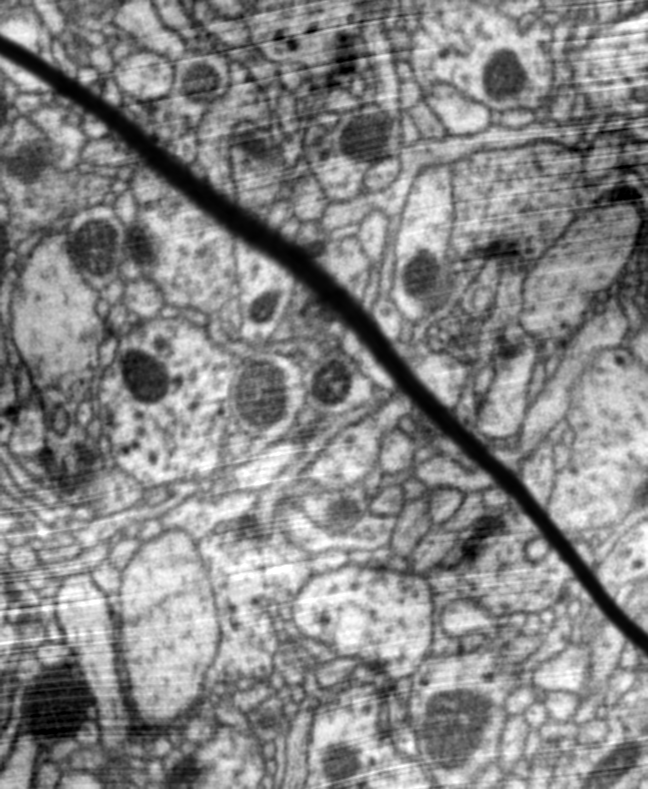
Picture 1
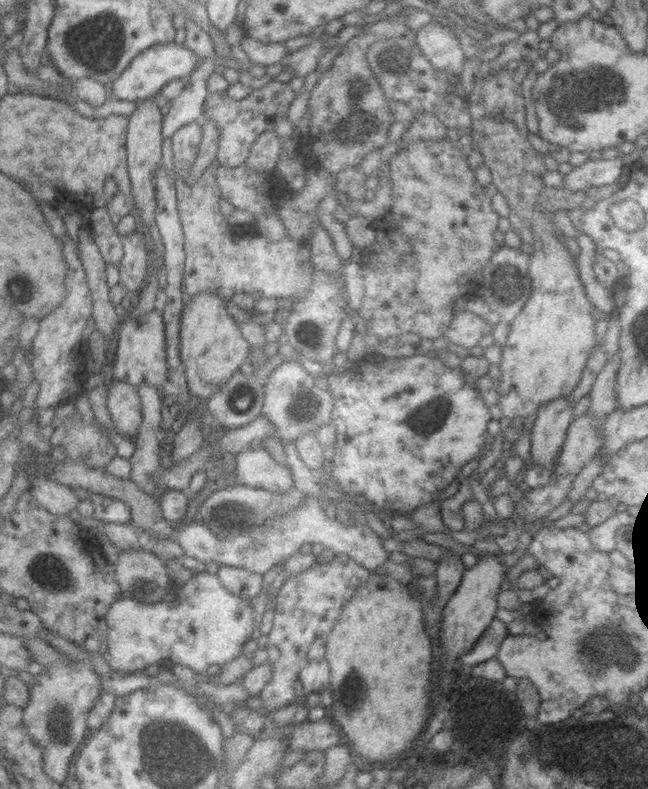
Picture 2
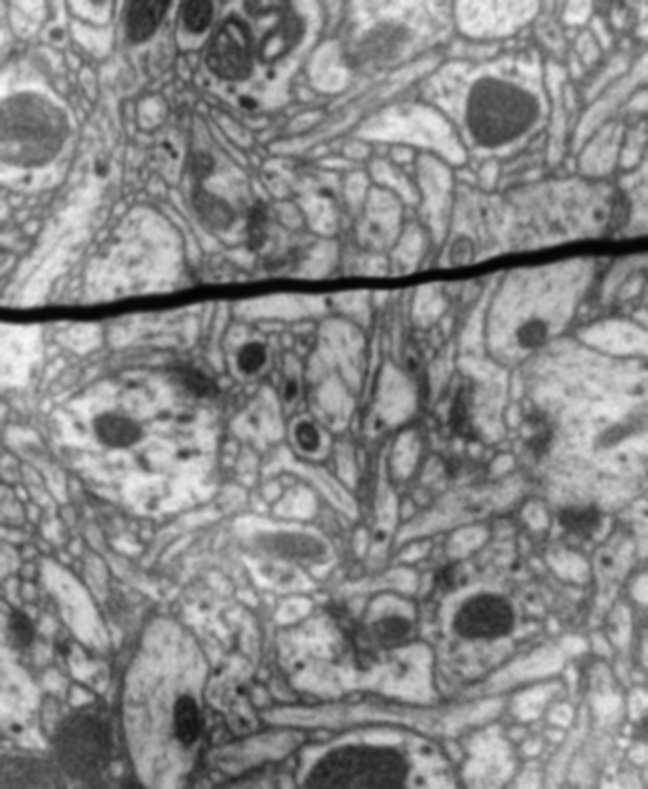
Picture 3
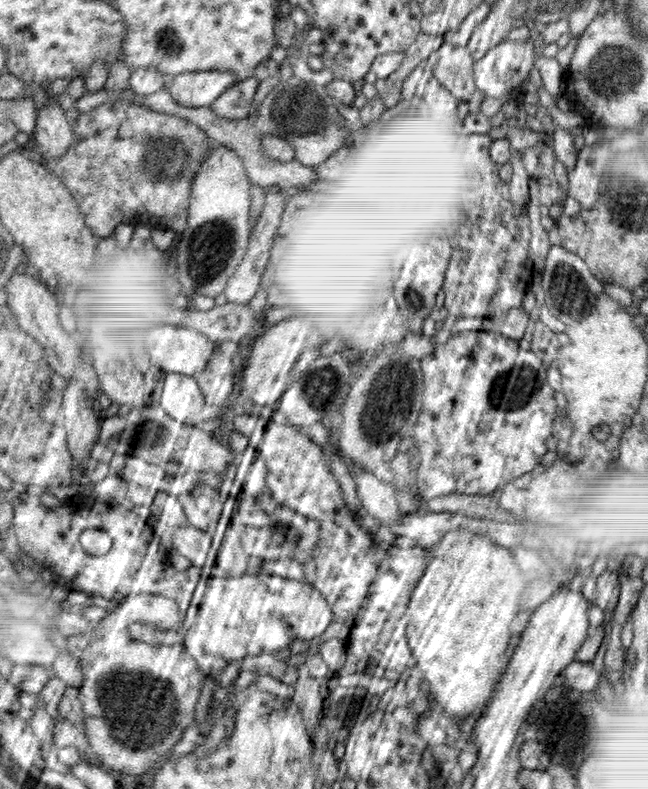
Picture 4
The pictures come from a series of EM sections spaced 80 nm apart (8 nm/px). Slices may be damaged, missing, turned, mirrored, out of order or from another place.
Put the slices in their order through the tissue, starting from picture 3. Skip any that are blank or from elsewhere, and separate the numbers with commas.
3, 2, 1, 4

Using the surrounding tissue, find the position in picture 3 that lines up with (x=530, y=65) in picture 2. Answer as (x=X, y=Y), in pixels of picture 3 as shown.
(x=83, y=108)

